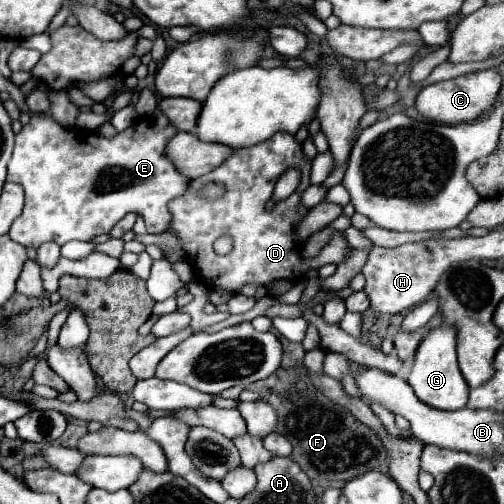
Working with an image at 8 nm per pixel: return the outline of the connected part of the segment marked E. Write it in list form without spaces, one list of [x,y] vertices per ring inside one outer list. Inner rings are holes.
[[[48,112],[32,114],[30,122],[24,124],[16,134],[16,146],[8,164],[8,178],[26,192],[26,204],[22,214],[14,220],[8,236],[24,246],[38,248],[44,242],[56,242],[58,246],[70,240],[92,240],[98,234],[108,234],[110,228],[122,220],[128,212],[144,218],[148,233],[162,234],[170,226],[168,202],[182,196],[190,186],[190,178],[184,178],[178,168],[166,156],[166,144],[178,130],[174,124],[156,128],[148,116],[136,118],[136,122],[114,138],[104,138],[96,132],[80,128],[62,128],[52,120]]]

